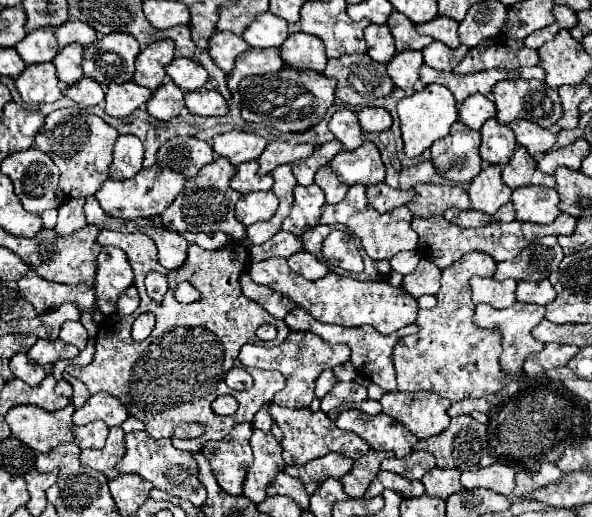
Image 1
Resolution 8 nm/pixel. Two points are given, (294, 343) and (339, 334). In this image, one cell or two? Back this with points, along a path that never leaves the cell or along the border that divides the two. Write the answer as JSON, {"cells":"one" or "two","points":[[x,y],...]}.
{"cells":"two","points":[[290,331],[312,332],[331,344],[347,344],[347,346],[351,347],[351,361]]}

